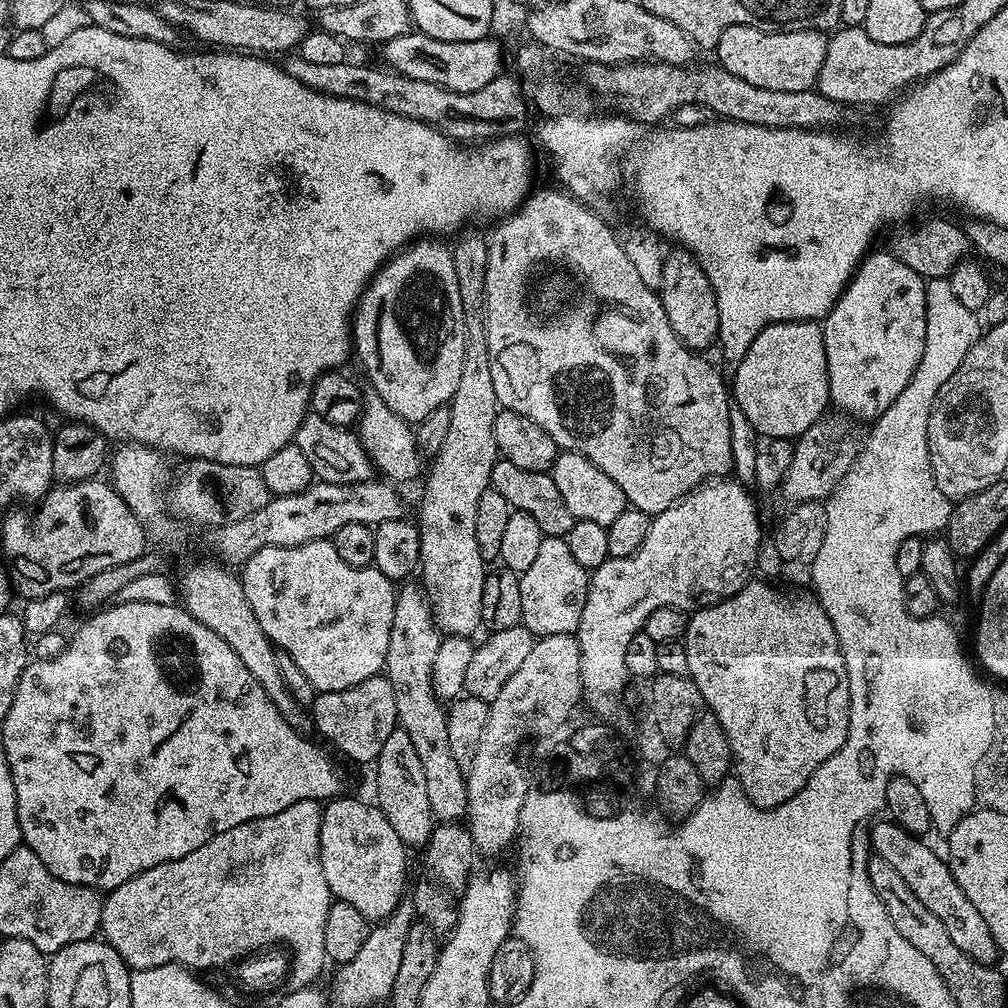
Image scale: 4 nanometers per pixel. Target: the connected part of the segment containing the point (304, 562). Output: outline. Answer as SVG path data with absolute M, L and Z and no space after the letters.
M327 539L306 542L302 546L270 546L266 550L258 550L258 554L254 554L242 565L239 578L242 582L242 590L246 590L246 602L250 602L250 610L254 610L254 618L258 618L258 626L262 626L266 638L270 638L270 642L276 645L283 655L289 656L294 666L298 666L299 670L306 674L306 678L316 688L317 693L350 690L358 686L358 682L366 682L366 678L381 675L385 671L384 663L390 646L390 626L394 626L394 606L398 588L393 580L386 578L386 574L382 574L376 567L350 566L350 562L345 562L338 555L338 550L334 550L331 539Z

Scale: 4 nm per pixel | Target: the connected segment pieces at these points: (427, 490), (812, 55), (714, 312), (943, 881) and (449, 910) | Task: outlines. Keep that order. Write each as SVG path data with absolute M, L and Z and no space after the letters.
M465 231L457 244L451 245L454 275L458 278L458 295L462 298L462 318L464 319L464 357L462 358L462 378L458 390L454 390L447 405L450 410L450 430L442 442L442 450L434 453L436 460L432 469L423 477L424 497L420 500L420 566L422 587L430 597L432 617L444 636L473 635L472 631L482 624L482 586L486 575L486 561L478 550L478 538L474 538L474 521L478 510L478 498L489 488L492 471L498 459L494 442L494 422L498 411L498 401L494 394L494 382L490 378L490 358L484 329L484 291L486 290L486 254L488 242L483 235Z
M730 26L722 30L722 38L718 38L714 49L715 59L719 67L725 68L734 78L742 78L742 82L750 82L750 86L762 86L762 90L806 90L816 88L816 79L822 70L822 58L826 58L828 36L819 28L803 28L793 32L767 32L765 28L754 26Z
M676 246L673 249L673 252L669 251L664 258L662 286L658 290L658 295L666 310L666 318L670 318L670 326L674 334L678 334L678 338L687 348L705 350L704 348L710 347L711 344L713 347L718 340L718 302L714 294L714 286L710 286L710 278L706 278L702 266L687 248Z
M880 818L870 828L870 848L878 858L886 858L887 864L910 886L910 890L921 900L933 914L938 914L942 926L950 934L950 939L958 945L965 954L970 954L983 964L995 965L996 959L1002 956L998 942L994 942L994 934L990 934L990 926L986 926L982 914L970 903L970 898L962 894L962 886L948 869L947 859L940 856L919 835L912 835L891 818Z
M440 822L435 825L422 849L424 865L416 880L416 890L411 900L416 906L416 914L430 925L437 934L447 934L458 922L460 900L468 889L468 881L473 875L472 859L478 856L471 830L460 822Z

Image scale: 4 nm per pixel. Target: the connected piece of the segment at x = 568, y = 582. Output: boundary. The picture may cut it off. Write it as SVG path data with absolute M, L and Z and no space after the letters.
M545 536L538 546L538 554L530 570L519 573L522 590L522 621L533 634L575 633L576 624L582 622L582 606L586 591L586 569L578 566L570 554L570 546L566 546L563 536Z

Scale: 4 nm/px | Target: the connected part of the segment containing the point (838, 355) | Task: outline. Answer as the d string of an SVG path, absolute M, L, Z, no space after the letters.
M869 251L860 267L844 287L838 302L822 321L824 349L828 367L828 395L833 409L841 408L856 420L875 422L885 410L906 390L918 362L922 362L922 350L926 350L926 294L925 277L914 274L891 251Z

